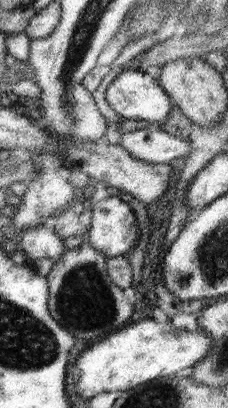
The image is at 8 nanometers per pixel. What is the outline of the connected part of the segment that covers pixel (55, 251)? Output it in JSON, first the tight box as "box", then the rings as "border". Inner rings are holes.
{"box":[16,226,67,262],"border":[[[36,226],[26,229],[16,235],[17,246],[25,252],[27,261],[35,262],[40,258],[60,260],[67,248],[64,240],[54,232],[54,229],[44,226]]]}

